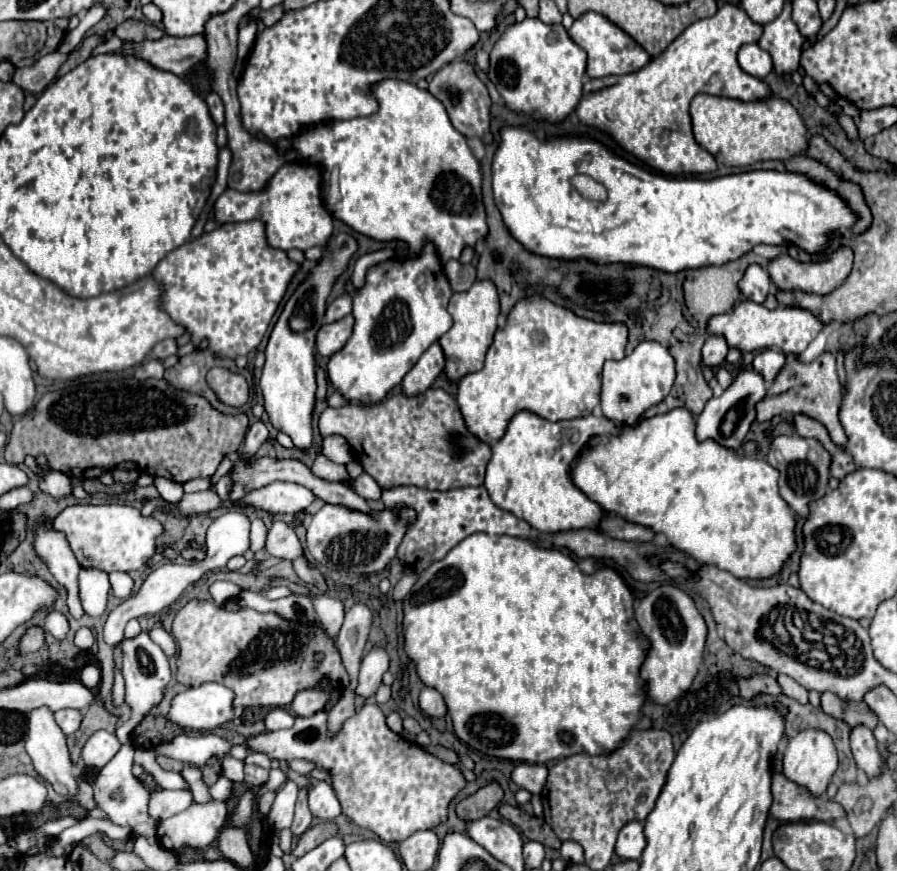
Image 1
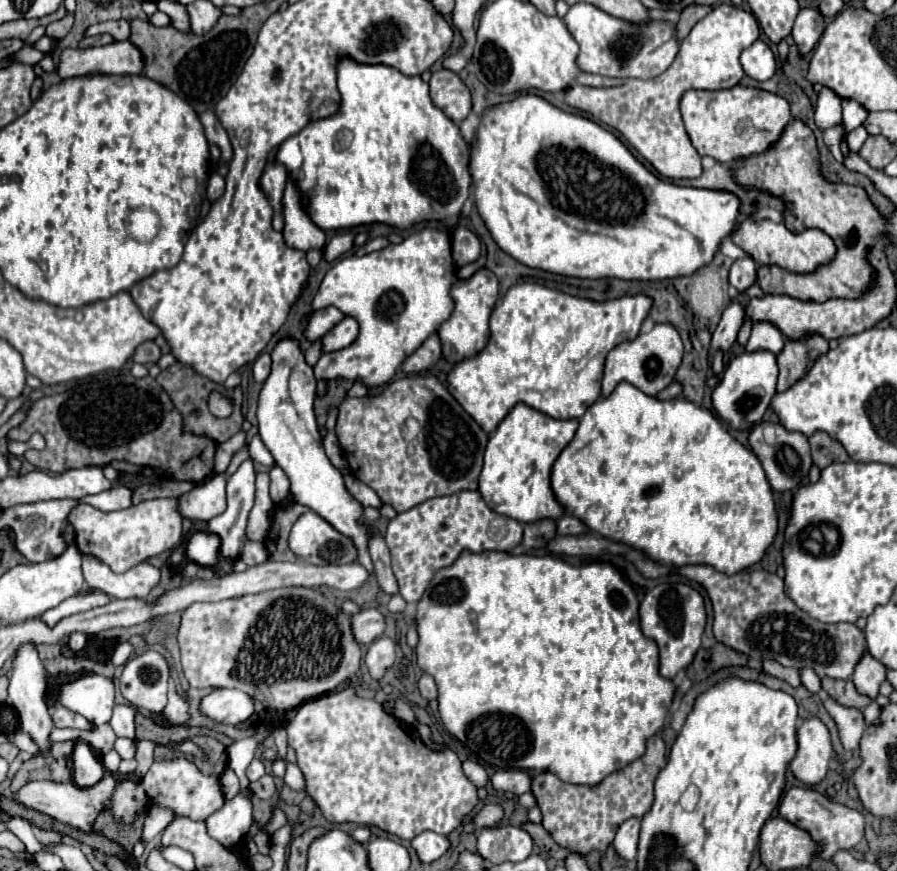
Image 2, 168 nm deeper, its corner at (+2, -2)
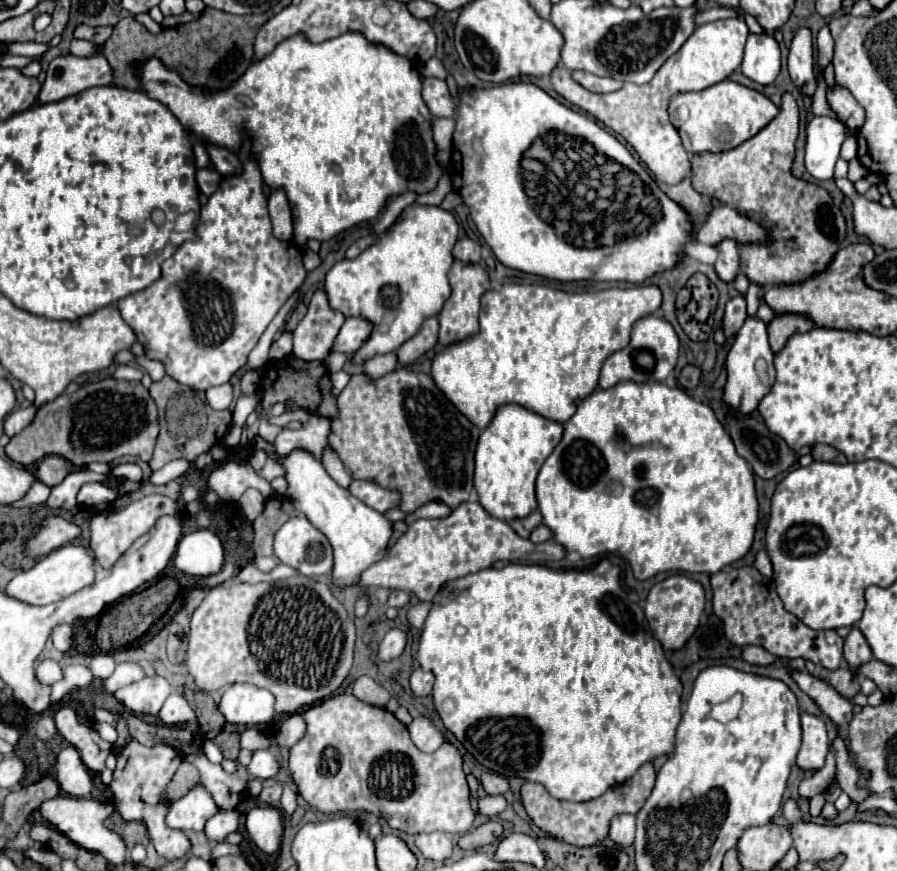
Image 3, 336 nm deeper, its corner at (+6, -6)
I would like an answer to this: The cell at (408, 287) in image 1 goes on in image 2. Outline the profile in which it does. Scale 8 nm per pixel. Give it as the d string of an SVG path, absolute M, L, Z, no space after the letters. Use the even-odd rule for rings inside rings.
M419 229L399 245L387 245L381 251L363 257L345 257L335 263L319 285L311 301L313 315L323 307L337 307L343 315L359 321L359 337L341 351L323 353L315 367L317 379L351 379L363 381L367 387L389 383L397 373L405 355L411 355L439 325L449 319L453 299L449 289L455 279L455 263L451 259L451 235L443 229Z

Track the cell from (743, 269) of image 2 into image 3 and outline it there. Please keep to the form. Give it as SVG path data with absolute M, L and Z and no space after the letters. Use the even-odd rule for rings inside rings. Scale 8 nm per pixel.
M727 239L723 243L717 245L717 251L719 251L719 259L715 263L715 271L719 275L721 281L725 283L733 283L735 277L739 275L741 271L741 259L739 259L739 247L735 241Z

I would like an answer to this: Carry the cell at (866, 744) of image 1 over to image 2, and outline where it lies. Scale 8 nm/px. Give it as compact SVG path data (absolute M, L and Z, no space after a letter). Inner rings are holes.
M827 697L823 701L823 705L825 705L829 715L837 723L839 737L841 737L841 743L843 743L845 751L849 751L849 753L857 751L857 743L859 743L859 739L861 739L861 735L865 731L863 713L859 709L853 709L853 707L843 707L835 699L831 699L831 697Z

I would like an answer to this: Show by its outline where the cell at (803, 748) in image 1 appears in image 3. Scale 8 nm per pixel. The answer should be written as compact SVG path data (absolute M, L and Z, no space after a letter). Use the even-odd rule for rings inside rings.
M801 713L801 727L803 727L803 745L797 753L797 765L803 771L819 771L829 751L827 727L819 717L809 713Z

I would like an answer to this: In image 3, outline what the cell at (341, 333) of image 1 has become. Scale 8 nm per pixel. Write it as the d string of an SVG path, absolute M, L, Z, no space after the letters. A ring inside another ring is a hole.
M349 317L345 319L341 331L337 333L337 339L333 341L333 351L351 355L355 353L363 341L369 337L371 333L371 323L361 319L361 317Z

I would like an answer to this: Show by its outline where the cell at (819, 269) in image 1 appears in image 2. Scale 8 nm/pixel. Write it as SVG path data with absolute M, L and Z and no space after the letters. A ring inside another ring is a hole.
M745 217L731 233L731 241L751 255L755 263L773 263L779 267L789 267L789 271L813 271L817 263L833 259L833 241L823 231L805 229L801 233L791 233L783 223L773 223L769 219Z

